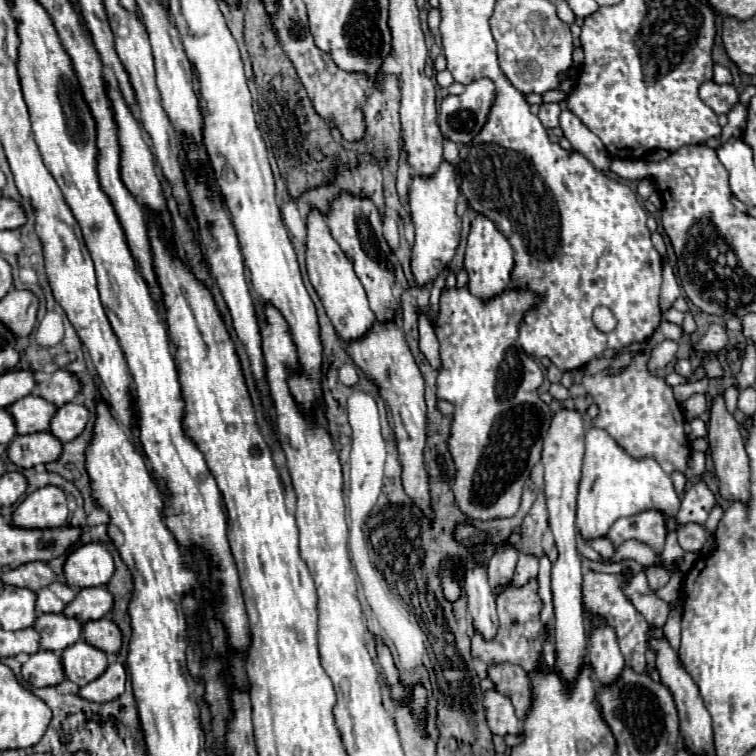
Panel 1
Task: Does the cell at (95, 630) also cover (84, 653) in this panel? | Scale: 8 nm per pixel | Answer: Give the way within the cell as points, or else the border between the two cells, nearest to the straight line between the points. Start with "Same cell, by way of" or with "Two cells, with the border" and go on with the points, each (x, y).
Two cells, with the border (82, 639), (87, 644), (102, 650), (110, 657)

